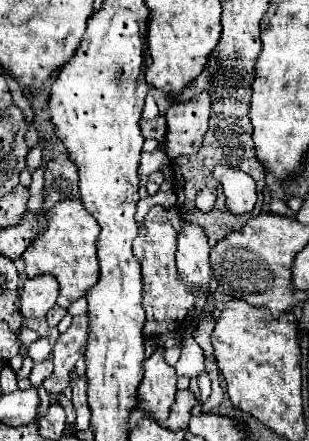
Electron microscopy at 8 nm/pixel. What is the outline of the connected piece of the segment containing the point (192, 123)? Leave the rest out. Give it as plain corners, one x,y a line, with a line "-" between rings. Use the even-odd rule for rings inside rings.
200,92
186,104
170,104
166,110
166,136
164,152
170,160
178,156
190,156
202,146
202,138
208,130
210,96

